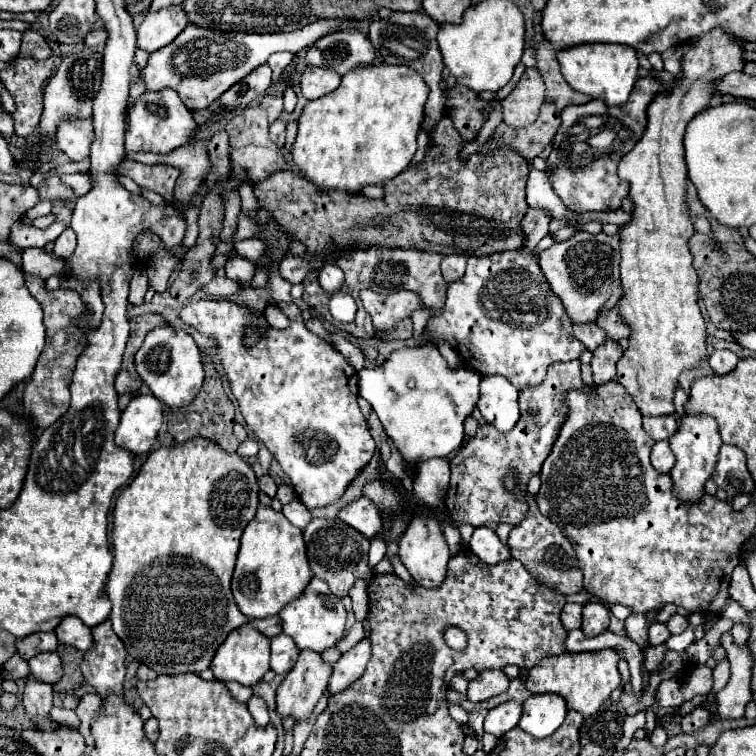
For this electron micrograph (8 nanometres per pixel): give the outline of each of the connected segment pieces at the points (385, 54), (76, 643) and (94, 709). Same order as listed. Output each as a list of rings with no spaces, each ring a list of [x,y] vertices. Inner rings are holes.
[[[392,13],[388,19],[376,19],[370,25],[368,37],[372,41],[372,45],[376,47],[376,51],[382,55],[384,63],[390,65],[408,65],[414,71],[418,71],[424,79],[424,83],[430,87],[430,95],[426,101],[426,119],[424,119],[424,127],[430,131],[444,115],[444,103],[442,103],[442,89],[440,89],[440,77],[442,77],[442,55],[438,49],[438,41],[436,41],[436,33],[438,33],[440,25],[430,19],[426,13]]]
[[[64,617],[60,625],[54,629],[56,637],[64,645],[72,645],[76,649],[86,651],[92,645],[92,633],[90,627],[86,627],[78,617]]]
[[[88,693],[88,695],[82,695],[82,701],[76,709],[76,715],[80,717],[80,733],[88,745],[88,749],[94,747],[94,739],[92,739],[92,717],[96,717],[96,713],[100,713],[100,707],[102,707],[102,697],[98,697],[98,693]]]

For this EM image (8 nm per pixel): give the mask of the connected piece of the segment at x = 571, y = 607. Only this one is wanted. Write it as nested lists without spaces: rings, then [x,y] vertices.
[[[566,603],[562,613],[560,613],[560,619],[562,619],[562,625],[564,625],[566,631],[580,629],[580,625],[582,625],[582,605],[580,603]]]

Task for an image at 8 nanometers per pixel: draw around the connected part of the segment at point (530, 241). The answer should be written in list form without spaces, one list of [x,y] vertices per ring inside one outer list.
[[[528,209],[528,213],[524,215],[524,221],[522,221],[522,233],[526,237],[526,243],[524,247],[534,251],[536,245],[540,243],[540,239],[544,235],[548,235],[548,223],[550,223],[550,217],[548,213],[544,211],[534,211],[534,209]]]

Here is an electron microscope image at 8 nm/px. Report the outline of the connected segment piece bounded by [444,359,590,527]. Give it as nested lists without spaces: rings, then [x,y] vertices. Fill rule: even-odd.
[[[578,359],[550,365],[542,385],[520,391],[520,421],[512,431],[500,433],[488,423],[478,427],[470,443],[462,447],[462,451],[450,461],[452,479],[444,497],[444,505],[454,521],[470,523],[474,527],[486,523],[518,525],[524,521],[528,515],[528,503],[524,501],[526,491],[520,489],[526,489],[530,477],[538,475],[544,459],[552,451],[556,435],[560,433],[560,425],[564,425],[564,417],[568,415],[568,405],[564,405],[568,391],[590,393],[582,381]],[[510,471],[516,473],[516,489],[512,491],[504,485],[504,475]]]

